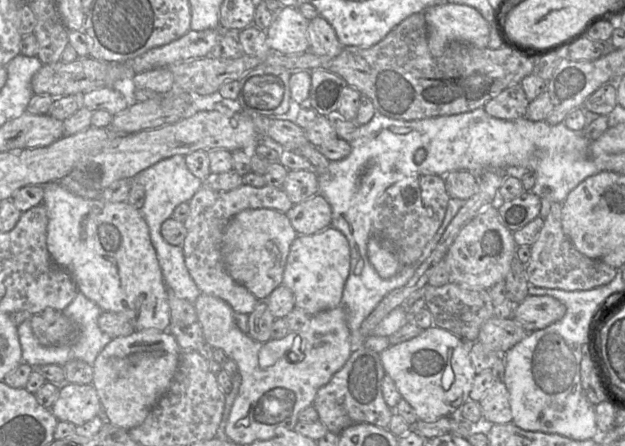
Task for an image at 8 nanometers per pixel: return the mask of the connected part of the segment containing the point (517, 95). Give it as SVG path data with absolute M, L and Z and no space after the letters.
M519 84L509 86L484 105L485 112L496 119L514 120L525 117L529 101Z

